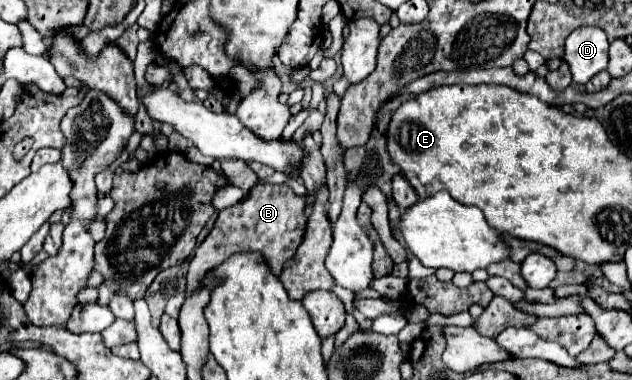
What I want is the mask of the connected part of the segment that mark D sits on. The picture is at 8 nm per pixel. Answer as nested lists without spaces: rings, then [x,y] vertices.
[[[580,26],[570,32],[564,46],[564,60],[570,64],[572,80],[586,84],[608,66],[608,36],[598,26]]]

